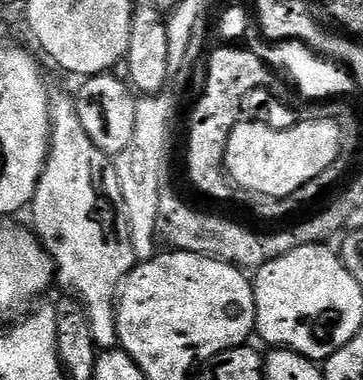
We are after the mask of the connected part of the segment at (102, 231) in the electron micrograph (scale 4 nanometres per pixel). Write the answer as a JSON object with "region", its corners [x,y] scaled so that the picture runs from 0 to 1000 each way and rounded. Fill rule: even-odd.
{"region":[[[152,242],[140,258],[140,392],[129,405],[129,432],[118,439],[118,455],[107,471],[107,487],[96,503],[96,516],[85,524],[80,539],[80,561],[96,576],[91,608],[113,634],[132,676],[149,684],[152,711],[157,718],[160,755],[187,758],[193,776],[215,787],[229,813],[240,818],[245,837],[245,868],[256,874],[264,918],[303,921],[328,913],[328,882],[322,879],[322,837],[317,834],[317,813],[322,808],[322,782],[333,766],[333,750],[347,737],[350,724],[375,700],[375,679],[366,668],[366,637],[355,626],[355,584],[350,566],[339,550],[339,524],[333,521],[333,489],[322,479],[322,458],[309,413],[284,403],[275,389],[256,384],[256,363],[245,363],[245,353],[234,353],[234,332],[223,332],[223,311],[212,311],[212,289],[207,287],[204,261],[193,250],[182,253],[174,242]]]}

